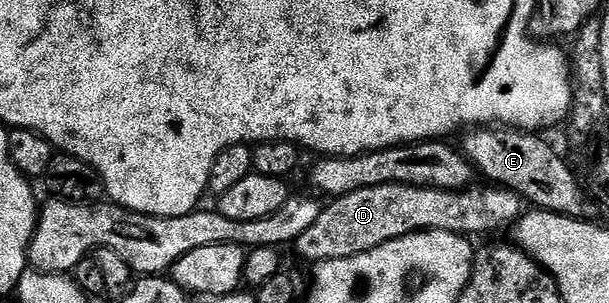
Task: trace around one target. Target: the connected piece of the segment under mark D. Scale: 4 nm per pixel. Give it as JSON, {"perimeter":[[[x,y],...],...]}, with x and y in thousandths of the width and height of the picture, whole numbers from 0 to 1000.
{"perimeter":[[[657,601],[593,620],[539,663],[527,713],[481,805],[509,871],[567,858],[593,845],[639,792],[683,772],[693,759],[729,759],[745,772],[806,772],[824,746],[837,749],[862,703],[862,670],[839,627],[811,607],[775,611],[764,627],[713,627],[703,614],[662,614]]]}

